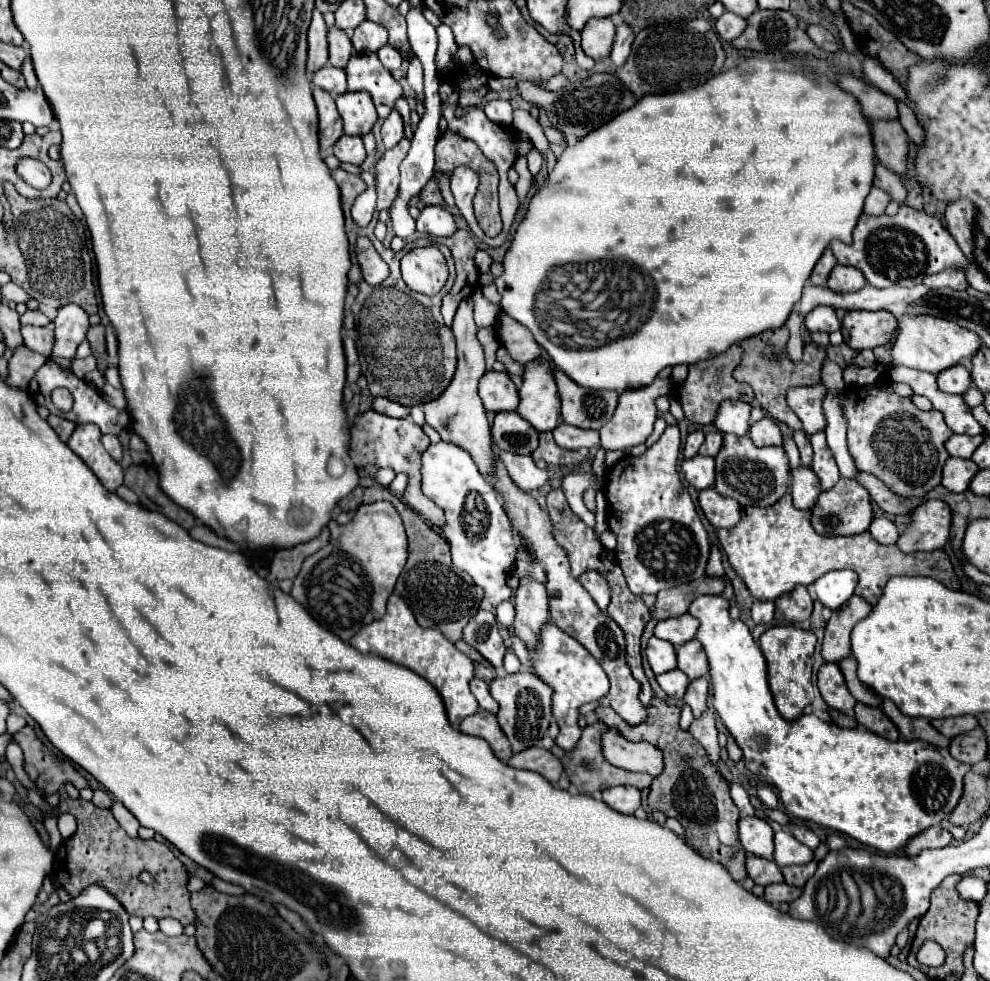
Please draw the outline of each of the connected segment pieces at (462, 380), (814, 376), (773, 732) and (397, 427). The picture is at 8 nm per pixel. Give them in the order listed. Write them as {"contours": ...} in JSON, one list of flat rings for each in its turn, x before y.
{"contours":[[[462,300,454,322,452,322,452,332,456,338,456,348,458,348,458,366,456,372,448,384,448,388,434,400,424,404,424,414,426,414,426,422,442,436,442,440,452,442,464,450,470,452,472,460,476,462,478,470,482,476,486,474,494,474,494,452,492,452,492,436,490,436,490,422,486,418,486,410,482,406,482,400,476,392,478,388,478,380,482,378,482,374,486,372,484,366,484,352,482,346,476,338,476,324,472,318,472,302,470,300]],[[782,326,778,330,768,330,766,334,758,334,754,338,748,338,746,342,742,342,744,348,744,358,740,362,740,366,734,370,734,378,738,382,744,382,748,386,752,386,758,404,778,422,784,422,790,430,802,430,802,422,800,418,788,408,786,404,786,390,790,386,812,386,820,382,820,370,822,364,826,360,826,350,822,346,816,344,808,344,804,348,804,356,802,362,794,364,786,358,786,342,788,342,788,328]],[[702,596,702,598,696,598,692,604,690,604,690,614,694,618,700,620,700,628,698,628,698,634,696,638,704,644,704,650,706,650,706,656,708,656,708,664,710,664,710,676,714,680,714,708,716,708,716,714,722,718,724,726,728,728,728,732,732,734,732,738,736,740,736,744,742,748,744,752,744,762,746,762,746,768,766,786,774,788,780,796,780,800,784,802,786,810,802,820,812,820,820,826,826,826,826,828,834,828,842,834,848,834,852,836,854,840,870,846,870,848,876,848,880,852,894,852,902,846,906,846,906,842,916,836,918,832,926,830,928,826,934,826,934,824,940,824,958,804,958,798,962,796,962,778,964,774,970,770,968,764,962,764,958,760,954,760,950,756,948,750,938,750,936,746,930,746,926,742,918,742,918,740,898,740,898,742,892,742,892,740,886,740,874,732,868,732,868,730,850,730,850,728,838,728,836,724,828,724,824,720,820,720,818,716,814,714,802,714,800,718,796,720,784,720,776,706,774,706,774,700,772,700,772,692,768,688,768,668,766,668,766,660,764,660,764,654,760,650,760,646,752,640,752,634,748,632,746,624,742,624,740,620,732,622,730,616,728,616,728,600,724,600,722,596]],[[374,410,356,414,350,422,350,458,356,464,356,468,364,468,368,464,378,464,380,468,392,468,394,472,402,472,408,476,408,486,404,490,404,502,418,512,428,522,442,526,444,512,438,508,428,496,420,490,420,456,430,446,428,436,424,430,414,424,410,418,390,418,390,416,378,416]]]}

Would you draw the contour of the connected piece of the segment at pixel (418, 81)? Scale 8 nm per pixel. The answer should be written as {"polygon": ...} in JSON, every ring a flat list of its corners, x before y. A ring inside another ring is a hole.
{"polygon":[[414,58,410,62,410,68,408,68,408,84,416,92,414,102,418,106,422,106,424,104,424,80,422,80,422,64,420,64,418,58]]}

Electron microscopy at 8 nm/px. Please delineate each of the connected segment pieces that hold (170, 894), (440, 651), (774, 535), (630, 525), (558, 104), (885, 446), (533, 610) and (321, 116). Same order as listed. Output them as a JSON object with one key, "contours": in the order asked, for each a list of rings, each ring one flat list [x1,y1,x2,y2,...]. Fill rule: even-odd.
{"contours":[[[66,792,60,794,60,812,68,812,72,814,76,820,78,820,78,830,76,834,70,838,70,840,64,840,60,844,60,848,56,850,56,860,54,860,54,876,56,880,62,884,62,888,66,888,66,892,70,896,78,896,84,888,88,888,90,884,94,882,100,882,104,884,110,892,114,892,114,896,120,898,122,906,126,908,126,912,130,916,140,916,140,918,146,918,146,916,154,916,154,918,176,918,182,926,188,926,188,924,198,924,198,918,196,918,196,912,192,910,190,906,190,892,186,888,188,884,188,870,184,868,184,864,170,852,170,848,166,844,160,844,156,840,140,840,140,838,130,838,122,828,120,824,114,820,114,816,110,814,110,810,102,810,98,806,94,806,92,802,86,802,82,798,78,800,72,800],[142,870,148,870,154,874,156,882,154,886,142,886,138,882,138,872]],[[392,594,388,598,388,610,384,618,364,626,350,640,350,644,364,654,376,654,390,662,406,666,418,676,422,676,424,680,428,680,440,692,446,704,448,720,454,728,458,728,466,716,472,716,474,712,478,712,478,702,468,688,468,682,474,678,474,668,472,668,470,658,466,658,460,650,456,650,452,642,446,642,446,638,442,638,438,630,420,628,418,622,414,620,414,614,410,612,410,608,400,596]],[[788,492,770,508,744,508,740,522,732,530,718,530,718,540,730,566,744,580,752,598,760,602,776,600,798,584,808,586,824,572,842,568,858,572,860,580,856,594,868,600,872,606,882,596,886,582,894,576,930,576,948,588,960,588,960,580,954,572,954,564,948,552,934,550,904,554,898,550,898,546,878,544,870,532,862,532,858,536,822,536,812,528,810,512,796,510,792,506,792,496]],[[666,426,664,434,642,456,626,454,606,474,602,488,606,498,608,528,618,540,616,562,624,572,632,594,658,594,664,588,702,578,710,556,710,540,698,518,696,506,676,472,680,454,678,426]],[[592,74,590,78,574,82,556,92,546,92,532,82,520,82,518,92,524,100,530,100,536,106,544,108,552,126,558,128,566,138,582,138,636,104,630,90,626,90,626,86,622,86,622,82,618,82,618,78,612,74]],[[878,378,870,386,854,386,846,388,846,400,844,400,844,414,848,420,848,452,856,462,856,468,868,474,874,474,880,478,896,496,900,498,924,498,934,486,942,480,942,466,949,458,944,447,948,438,954,433,948,428,944,414,938,410,918,410,910,398,902,398,896,394,888,394,886,380]],[[530,576,520,578,514,606,516,606,516,618,514,618,516,634,524,640,526,646,536,646,540,626,542,622,546,622,550,614,546,586]],[[314,86,312,88,314,102,318,108,318,136,320,136,320,150,328,150,334,142,342,136,342,120,336,110,332,94]]]}

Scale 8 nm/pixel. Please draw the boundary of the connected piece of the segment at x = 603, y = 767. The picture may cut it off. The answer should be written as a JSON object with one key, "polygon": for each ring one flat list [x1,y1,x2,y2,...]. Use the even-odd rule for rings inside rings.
{"polygon":[[600,720,588,724,588,726,582,730,582,738,578,740,576,748,570,750,570,752,566,752,566,754,560,758,560,762,562,762,562,766,564,766,564,770,566,770,568,778,570,778,570,782,578,788,580,794,594,794,594,792,598,792,598,790,606,790,606,788,620,786,620,784,630,784,630,786,634,786,634,788,638,788,638,790,648,788,650,782,652,782,652,778,650,778,648,774,634,774,634,772,626,772,626,770,620,770,620,768,608,764,608,760,606,760,604,754,602,754,602,744,600,744,600,736,606,734,608,730,610,730,610,728,608,728,604,722,600,722]]}

